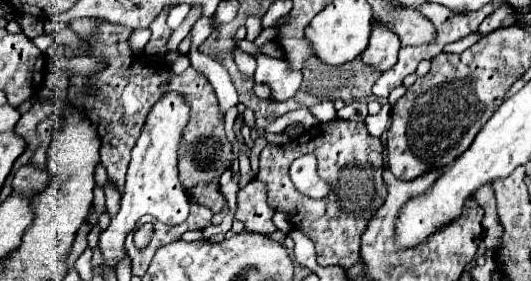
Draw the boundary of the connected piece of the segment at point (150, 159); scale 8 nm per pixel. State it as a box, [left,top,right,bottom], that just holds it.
[100,93,190,265]

